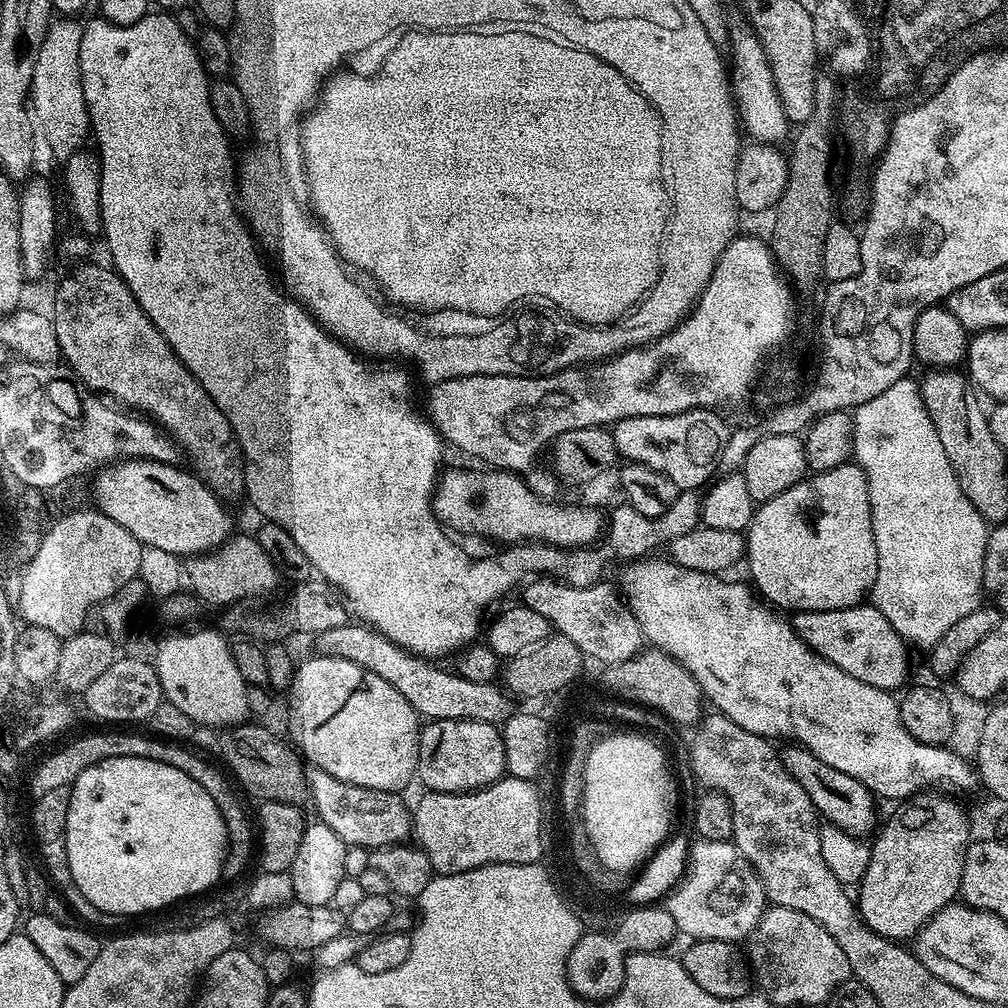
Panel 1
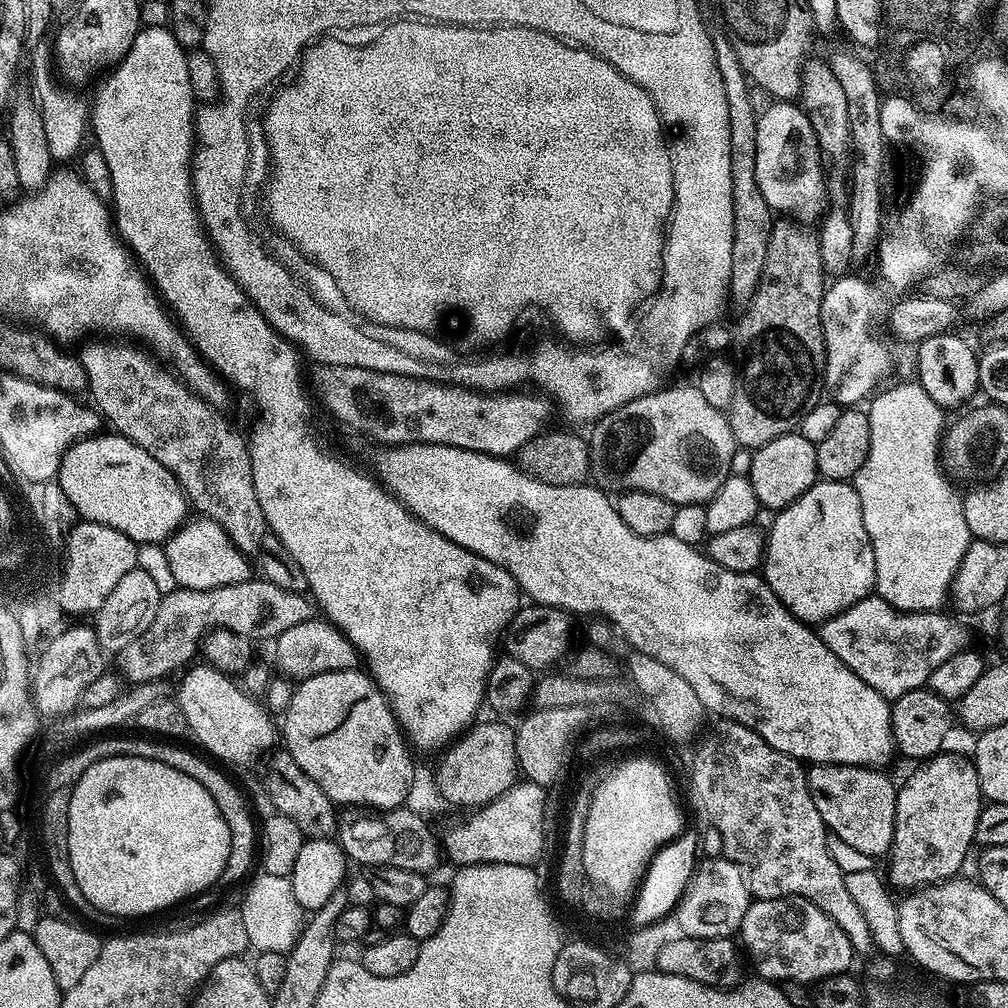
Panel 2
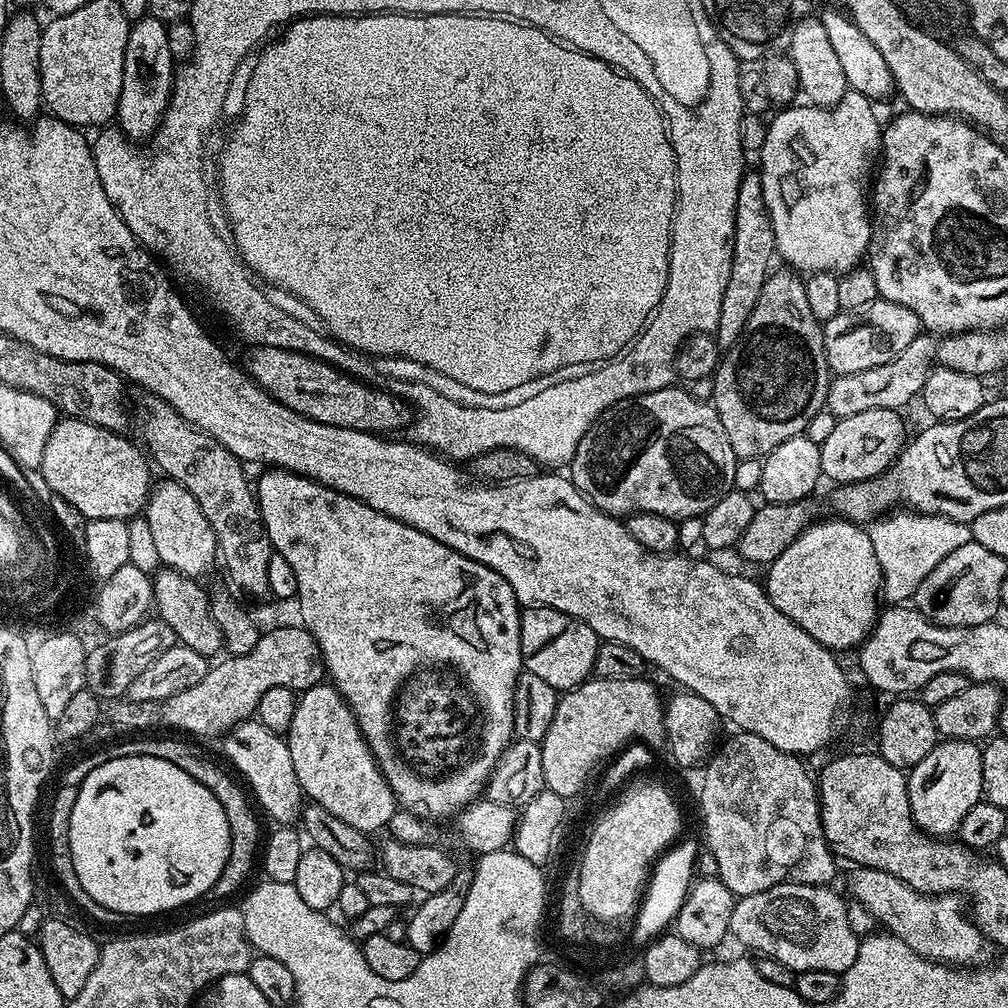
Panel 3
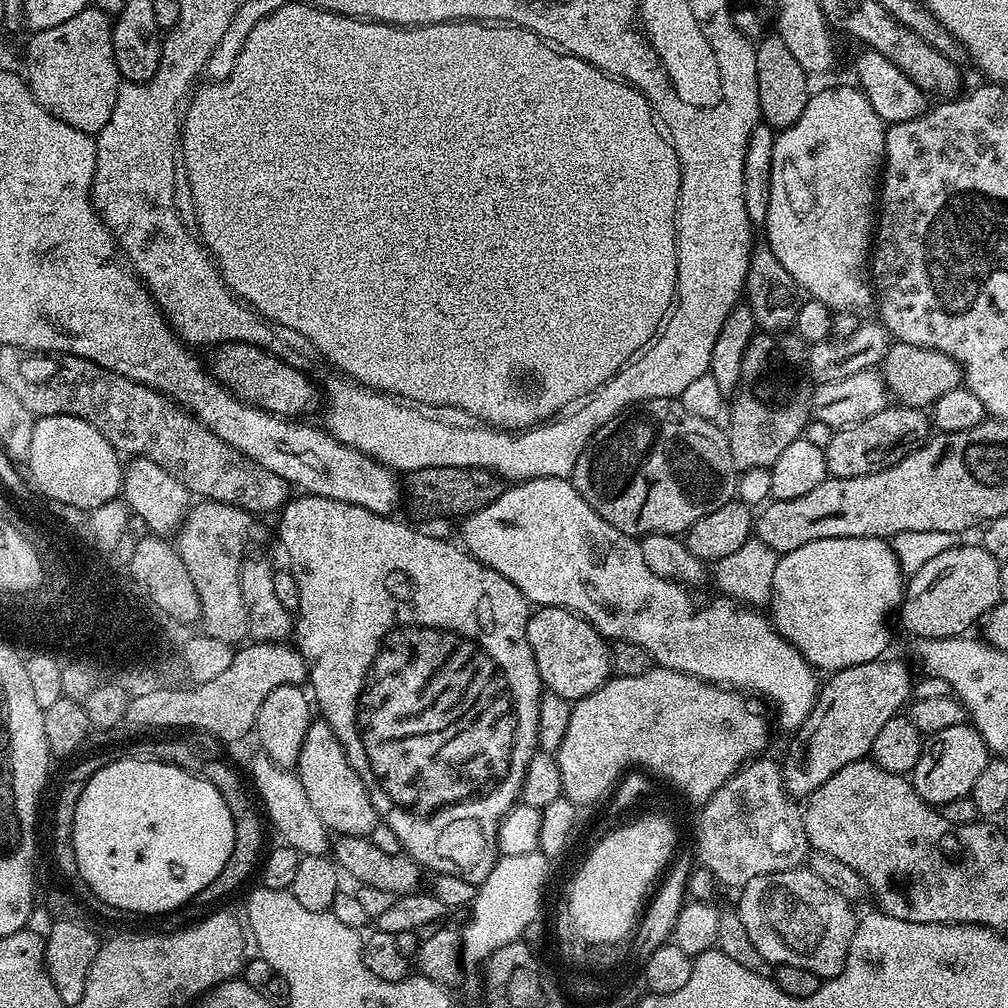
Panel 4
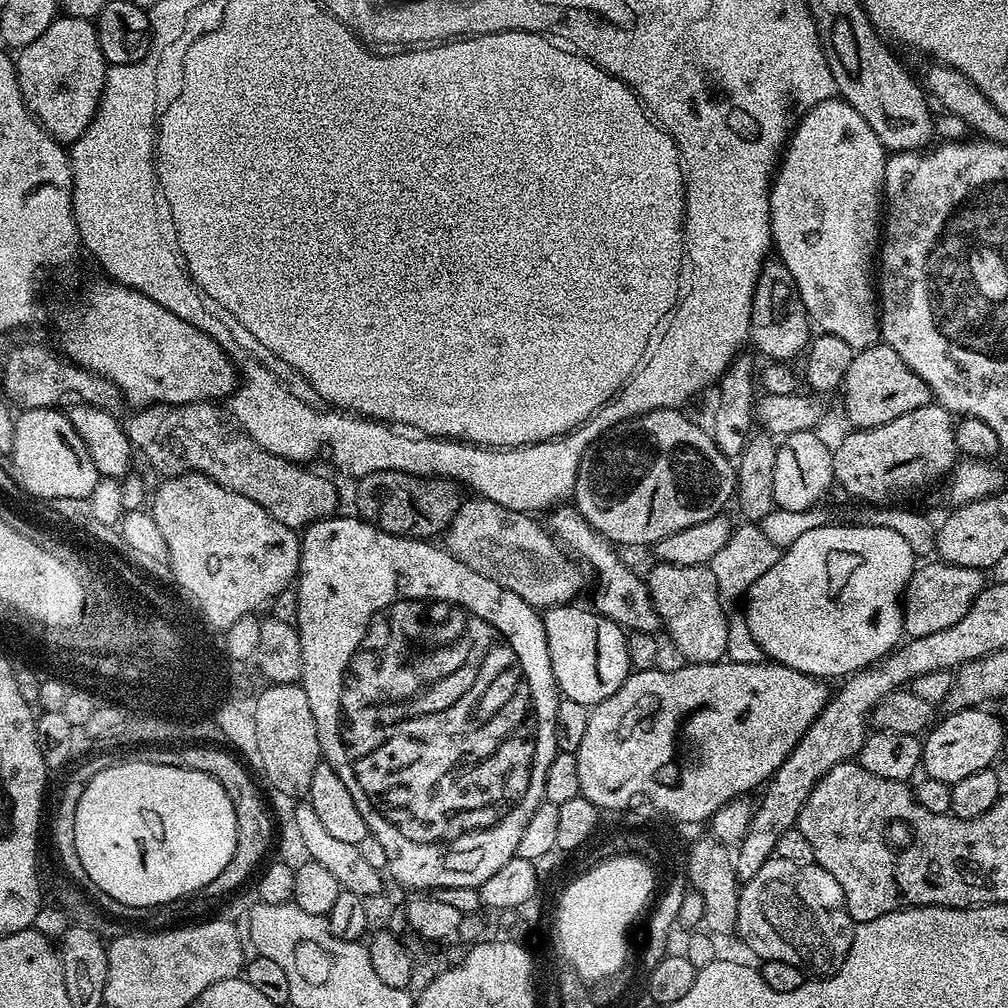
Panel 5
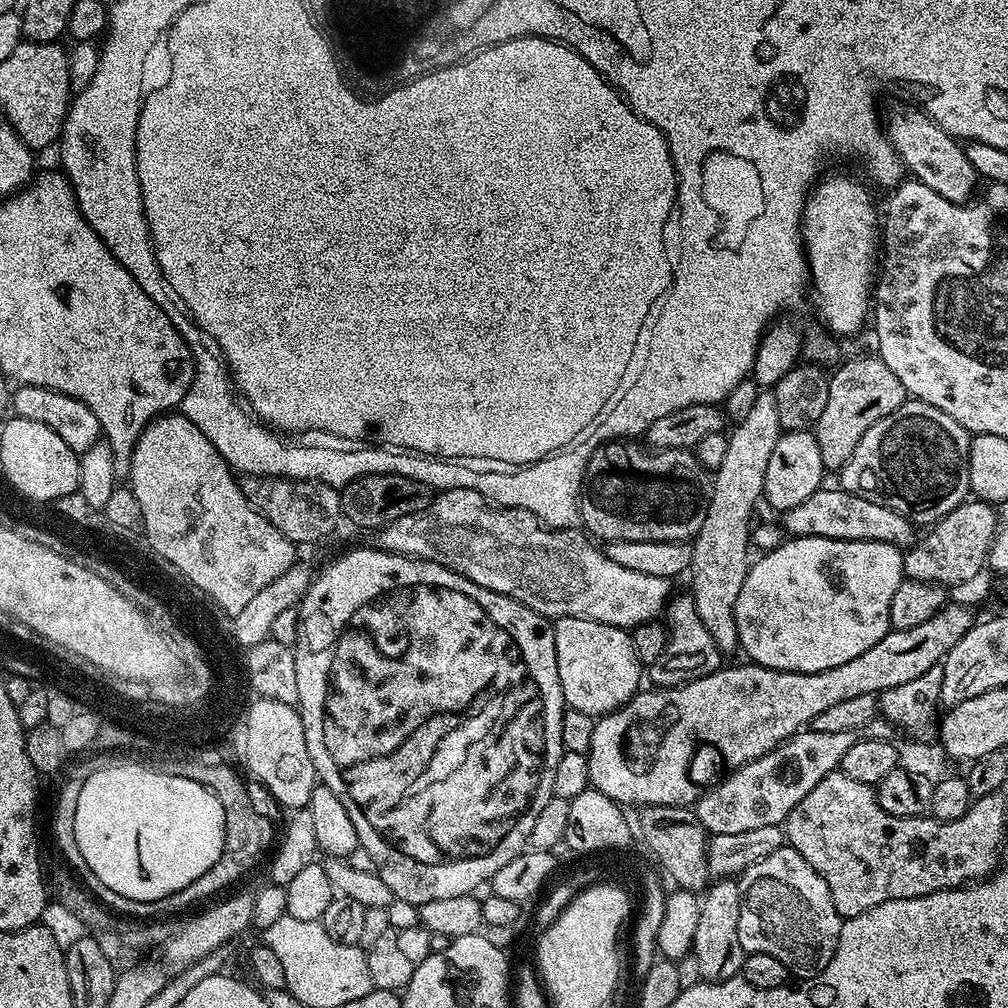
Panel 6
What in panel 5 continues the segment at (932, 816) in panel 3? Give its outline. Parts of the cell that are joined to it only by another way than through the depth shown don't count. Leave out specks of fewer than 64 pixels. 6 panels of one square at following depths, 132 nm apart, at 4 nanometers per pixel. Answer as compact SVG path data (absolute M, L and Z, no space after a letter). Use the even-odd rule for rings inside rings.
M971 707L960 709L957 712L947 713L940 725L937 723L923 737L922 740L922 772L925 777L937 779L940 782L950 785L962 782L962 778L967 778L969 774L978 774L978 770L992 768L992 759L996 756L996 751L1004 744L1004 728L1000 725L1000 720L992 712L987 712L987 707Z

